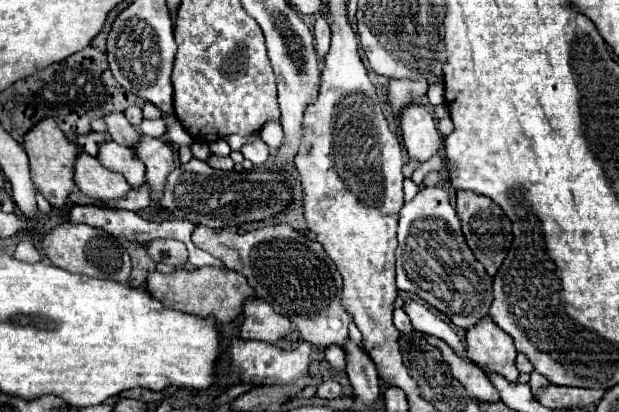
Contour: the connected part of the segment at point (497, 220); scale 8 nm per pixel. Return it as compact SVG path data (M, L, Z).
M458 191L456 213L462 221L462 231L464 231L466 243L472 249L474 257L484 265L484 269L490 277L496 275L496 271L502 265L502 261L510 249L510 243L512 243L510 219L502 213L502 209L492 199L482 197L482 195L474 195L470 191Z

